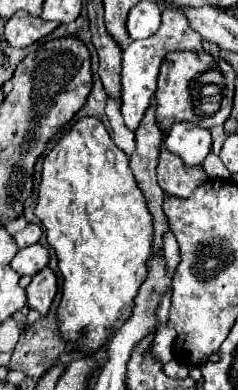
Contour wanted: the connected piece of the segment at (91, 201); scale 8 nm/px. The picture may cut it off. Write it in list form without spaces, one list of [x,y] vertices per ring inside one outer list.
[[[97,118],[77,120],[43,160],[35,216],[45,228],[47,242],[55,250],[63,274],[63,294],[57,308],[59,332],[69,344],[75,344],[69,348],[71,352],[87,356],[95,354],[107,344],[111,332],[131,316],[135,296],[147,278],[147,260],[151,258],[153,244],[153,216],[149,214],[143,194],[131,174],[128,157],[115,146]]]

